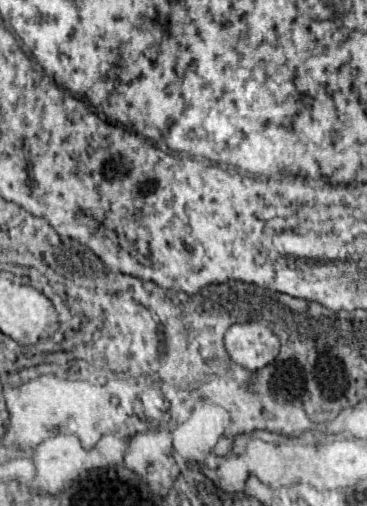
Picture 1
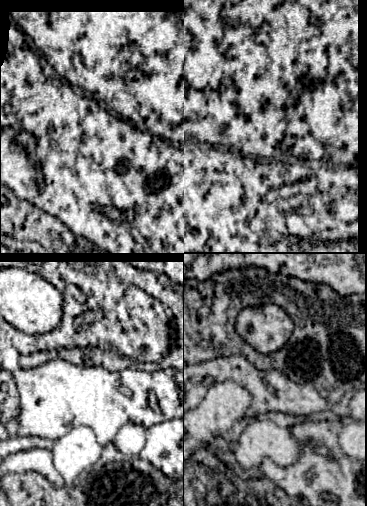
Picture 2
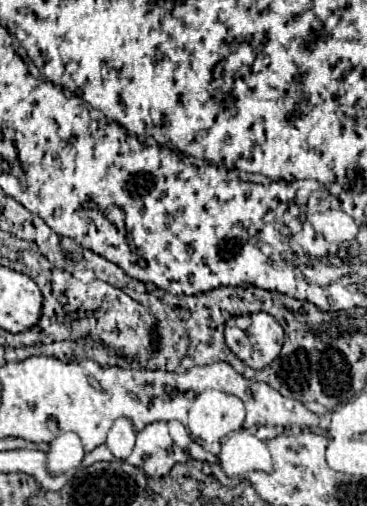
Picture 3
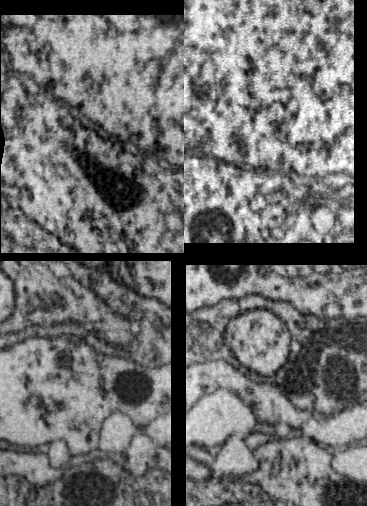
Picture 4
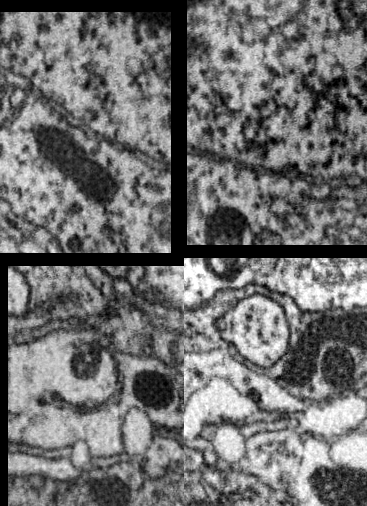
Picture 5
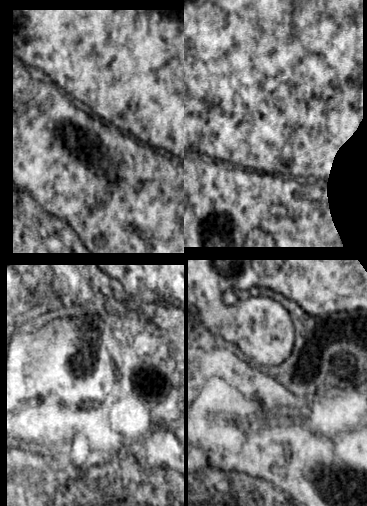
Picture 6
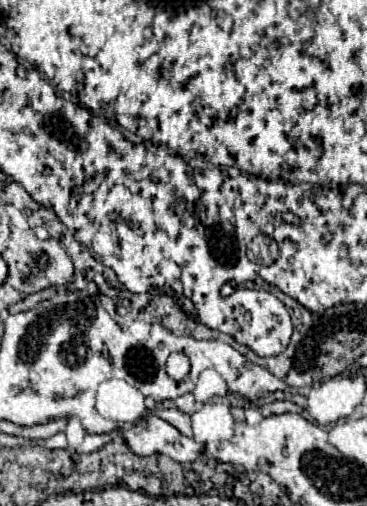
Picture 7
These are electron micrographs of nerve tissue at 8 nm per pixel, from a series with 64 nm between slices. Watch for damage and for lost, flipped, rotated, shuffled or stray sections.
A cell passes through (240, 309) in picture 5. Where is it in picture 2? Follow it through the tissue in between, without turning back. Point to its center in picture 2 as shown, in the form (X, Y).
(267, 329)

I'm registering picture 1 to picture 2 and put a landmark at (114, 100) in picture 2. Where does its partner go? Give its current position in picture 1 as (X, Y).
(103, 103)

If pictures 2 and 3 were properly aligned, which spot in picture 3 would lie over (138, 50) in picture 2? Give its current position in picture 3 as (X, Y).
(127, 53)

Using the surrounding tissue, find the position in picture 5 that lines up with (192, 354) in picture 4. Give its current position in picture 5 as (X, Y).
(190, 346)

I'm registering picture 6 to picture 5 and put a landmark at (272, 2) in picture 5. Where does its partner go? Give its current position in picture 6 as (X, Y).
(264, 3)

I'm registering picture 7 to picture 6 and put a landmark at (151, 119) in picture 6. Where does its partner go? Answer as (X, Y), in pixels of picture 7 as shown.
(139, 110)

